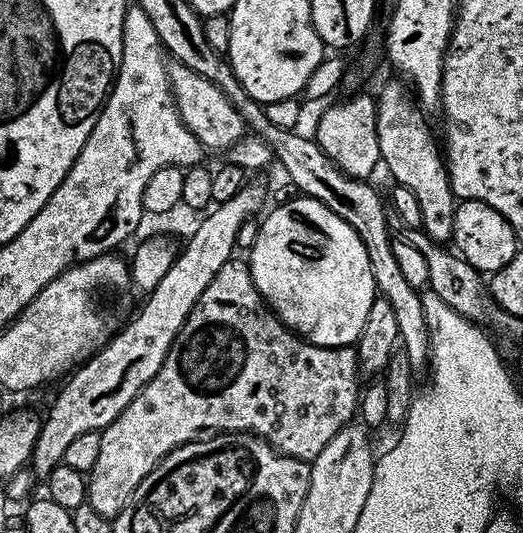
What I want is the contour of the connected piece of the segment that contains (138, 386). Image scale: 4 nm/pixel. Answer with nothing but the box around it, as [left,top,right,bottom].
[30,181,265,479]

